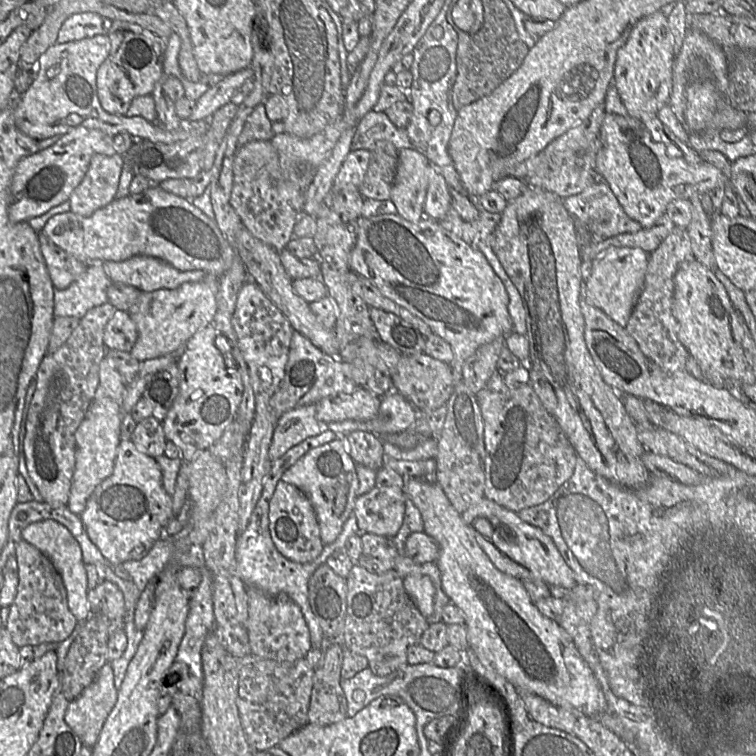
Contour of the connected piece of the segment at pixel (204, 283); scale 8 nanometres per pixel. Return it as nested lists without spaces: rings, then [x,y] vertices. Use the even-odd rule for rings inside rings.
[[[206,275],[202,281],[187,282],[176,289],[159,289],[151,292],[141,292],[137,302],[129,310],[138,328],[138,340],[130,351],[139,362],[157,358],[183,350],[186,342],[199,330],[212,325],[217,311],[216,294],[218,278]]]

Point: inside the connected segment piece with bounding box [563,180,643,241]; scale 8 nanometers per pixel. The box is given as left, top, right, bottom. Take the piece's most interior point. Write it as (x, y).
(597, 206)

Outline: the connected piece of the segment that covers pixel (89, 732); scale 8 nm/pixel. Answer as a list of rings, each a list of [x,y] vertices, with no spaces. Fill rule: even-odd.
[[[110,663],[99,671],[94,681],[75,700],[69,702],[64,719],[85,747],[93,748],[103,725],[118,698]]]

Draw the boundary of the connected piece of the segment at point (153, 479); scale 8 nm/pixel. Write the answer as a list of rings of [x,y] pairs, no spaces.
[[[121,438],[112,475],[104,480],[94,490],[94,492],[87,501],[84,511],[79,515],[79,518],[81,519],[90,540],[96,545],[96,547],[100,550],[102,555],[108,560],[111,565],[117,566],[126,561],[142,559],[149,552],[153,544],[163,538],[165,528],[172,515],[172,509],[173,498],[170,494],[166,492],[163,486],[162,470],[156,459],[140,451],[131,440]]]

